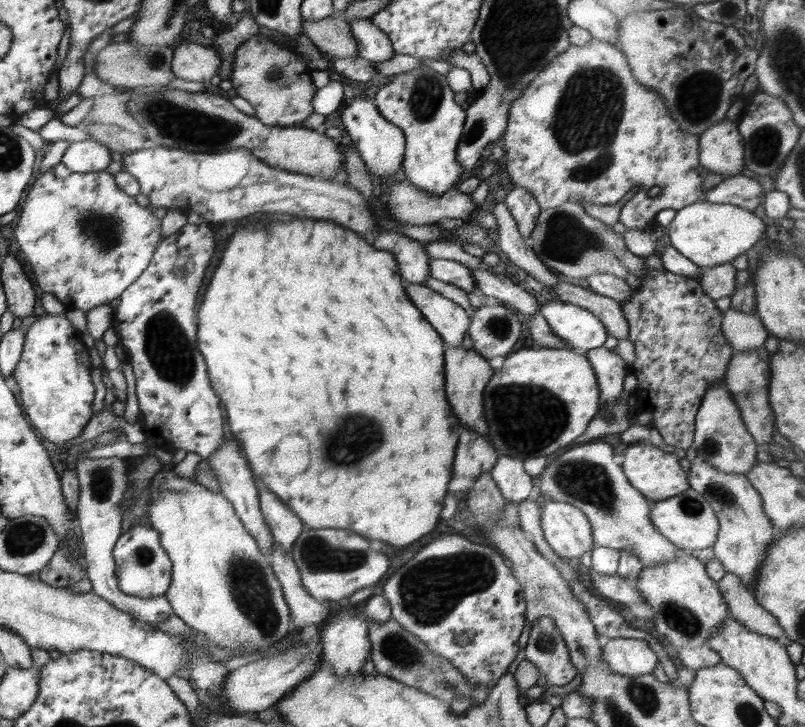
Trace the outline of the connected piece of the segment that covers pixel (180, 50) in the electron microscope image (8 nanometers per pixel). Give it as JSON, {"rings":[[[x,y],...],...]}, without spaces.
{"rings":[[[189,42],[173,50],[171,69],[179,79],[210,82],[218,75],[220,60],[222,56],[216,47]]]}

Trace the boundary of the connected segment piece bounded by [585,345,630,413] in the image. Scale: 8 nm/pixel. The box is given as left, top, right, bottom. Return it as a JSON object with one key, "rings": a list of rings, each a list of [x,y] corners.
{"rings":[[[603,345],[600,348],[587,350],[585,354],[590,361],[598,383],[599,400],[606,410],[612,413],[616,406],[616,399],[626,397],[622,387],[625,378],[629,374],[630,365],[617,354],[616,350],[606,350]]]}

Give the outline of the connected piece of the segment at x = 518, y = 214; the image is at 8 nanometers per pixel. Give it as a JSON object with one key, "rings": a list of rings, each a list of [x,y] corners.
{"rings":[[[514,186],[506,194],[505,203],[518,226],[518,232],[524,239],[528,238],[532,234],[541,212],[533,194],[530,194],[526,188]]]}

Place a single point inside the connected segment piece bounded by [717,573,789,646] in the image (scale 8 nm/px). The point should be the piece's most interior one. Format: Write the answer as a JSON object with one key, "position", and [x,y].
{"position":[743,606]}

